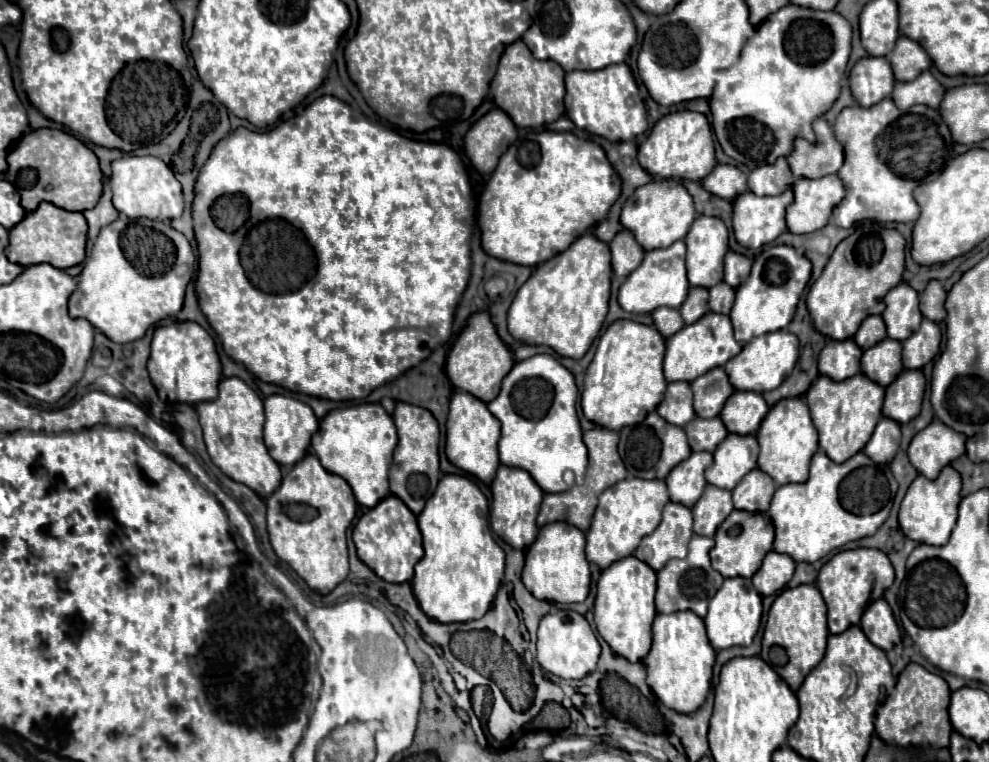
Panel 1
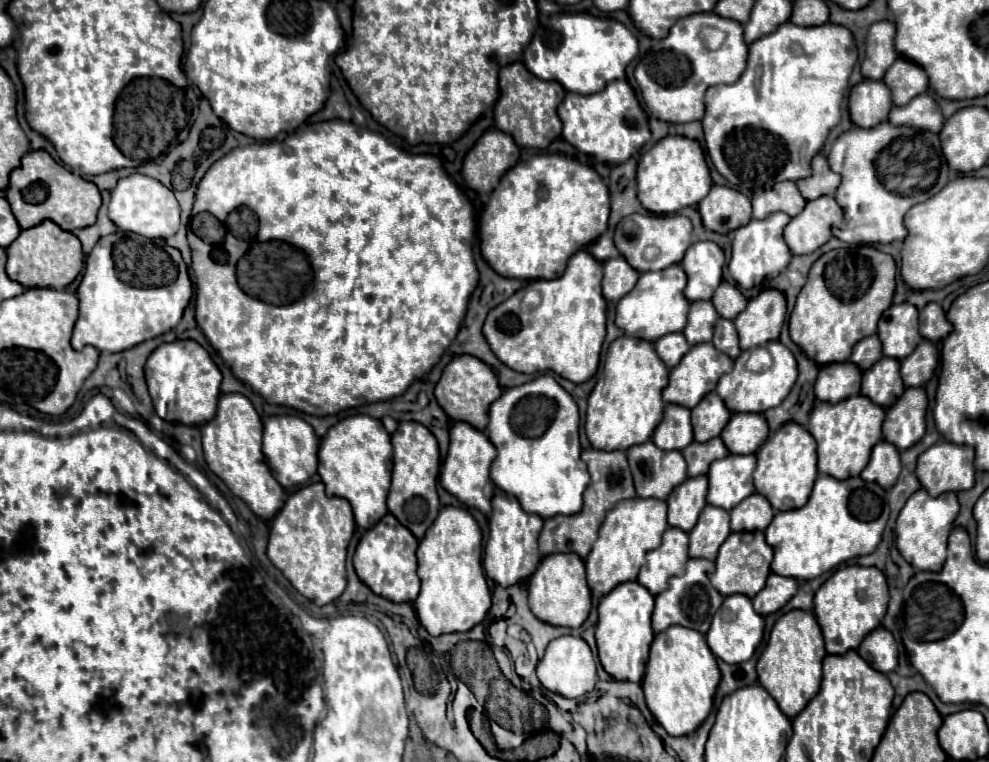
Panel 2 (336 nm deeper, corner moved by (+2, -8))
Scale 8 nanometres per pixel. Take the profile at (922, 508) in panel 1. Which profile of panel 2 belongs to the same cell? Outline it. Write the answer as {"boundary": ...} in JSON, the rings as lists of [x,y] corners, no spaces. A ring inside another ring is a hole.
{"boundary":[[[920,488],[916,494],[912,494],[912,498],[908,498],[896,520],[896,546],[904,560],[920,570],[940,570],[946,558],[948,534],[952,530],[956,514],[958,514],[956,492],[946,492],[932,498],[924,488]]]}

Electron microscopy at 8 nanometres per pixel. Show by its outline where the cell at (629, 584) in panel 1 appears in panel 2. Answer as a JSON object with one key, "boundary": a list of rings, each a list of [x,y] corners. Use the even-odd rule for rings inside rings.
{"boundary":[[[622,582],[598,604],[596,644],[598,658],[604,670],[616,680],[640,682],[648,662],[648,648],[654,640],[650,616],[654,608],[654,596],[640,582]]]}

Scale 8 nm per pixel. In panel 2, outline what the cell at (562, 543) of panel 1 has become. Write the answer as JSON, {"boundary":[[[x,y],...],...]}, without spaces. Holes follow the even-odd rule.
{"boundary":[[[574,552],[544,556],[536,572],[528,580],[528,604],[536,618],[540,618],[542,622],[548,622],[552,626],[580,628],[590,612],[590,588],[586,584],[582,558]]]}

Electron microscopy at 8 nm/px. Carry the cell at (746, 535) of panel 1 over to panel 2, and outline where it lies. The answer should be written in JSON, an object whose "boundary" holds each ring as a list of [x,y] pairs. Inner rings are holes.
{"boundary":[[[732,532],[726,538],[726,542],[720,546],[720,552],[716,558],[716,572],[712,574],[712,586],[716,586],[716,590],[722,596],[746,594],[748,598],[754,598],[764,588],[764,582],[770,574],[770,562],[772,562],[772,548],[766,544],[764,532]],[[754,552],[764,558],[760,568],[750,568],[746,562],[746,558]]]}

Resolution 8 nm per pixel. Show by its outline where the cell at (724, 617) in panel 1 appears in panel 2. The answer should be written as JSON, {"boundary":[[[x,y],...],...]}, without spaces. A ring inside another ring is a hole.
{"boundary":[[[732,594],[724,598],[724,604],[714,614],[706,640],[716,658],[724,660],[726,664],[740,664],[754,656],[754,650],[762,642],[762,636],[764,636],[764,618],[754,612],[752,600],[744,594]]]}

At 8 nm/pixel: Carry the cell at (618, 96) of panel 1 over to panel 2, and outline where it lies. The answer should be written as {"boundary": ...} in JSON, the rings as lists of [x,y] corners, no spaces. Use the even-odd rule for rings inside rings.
{"boundary":[[[614,80],[602,92],[588,96],[568,92],[562,104],[558,106],[558,116],[564,124],[562,138],[580,152],[590,154],[606,164],[626,162],[636,150],[640,150],[650,140],[648,116],[640,108],[636,94],[626,80]]]}

